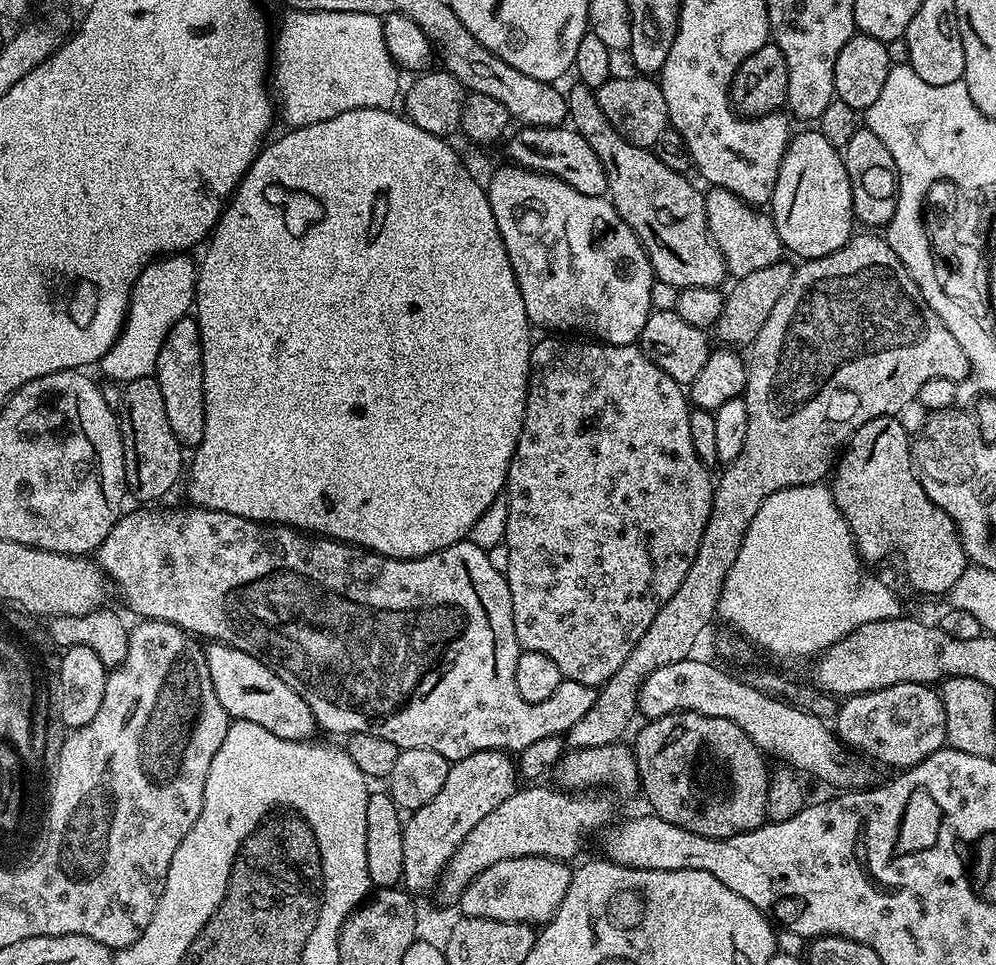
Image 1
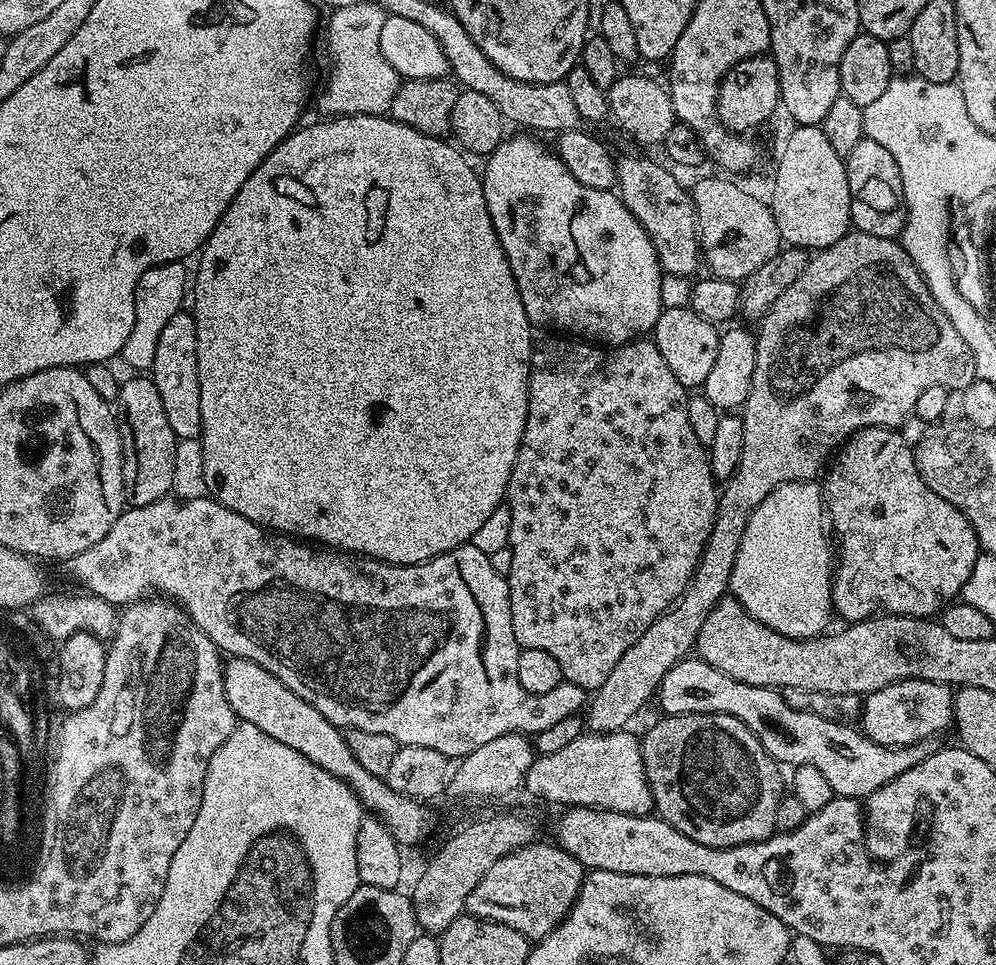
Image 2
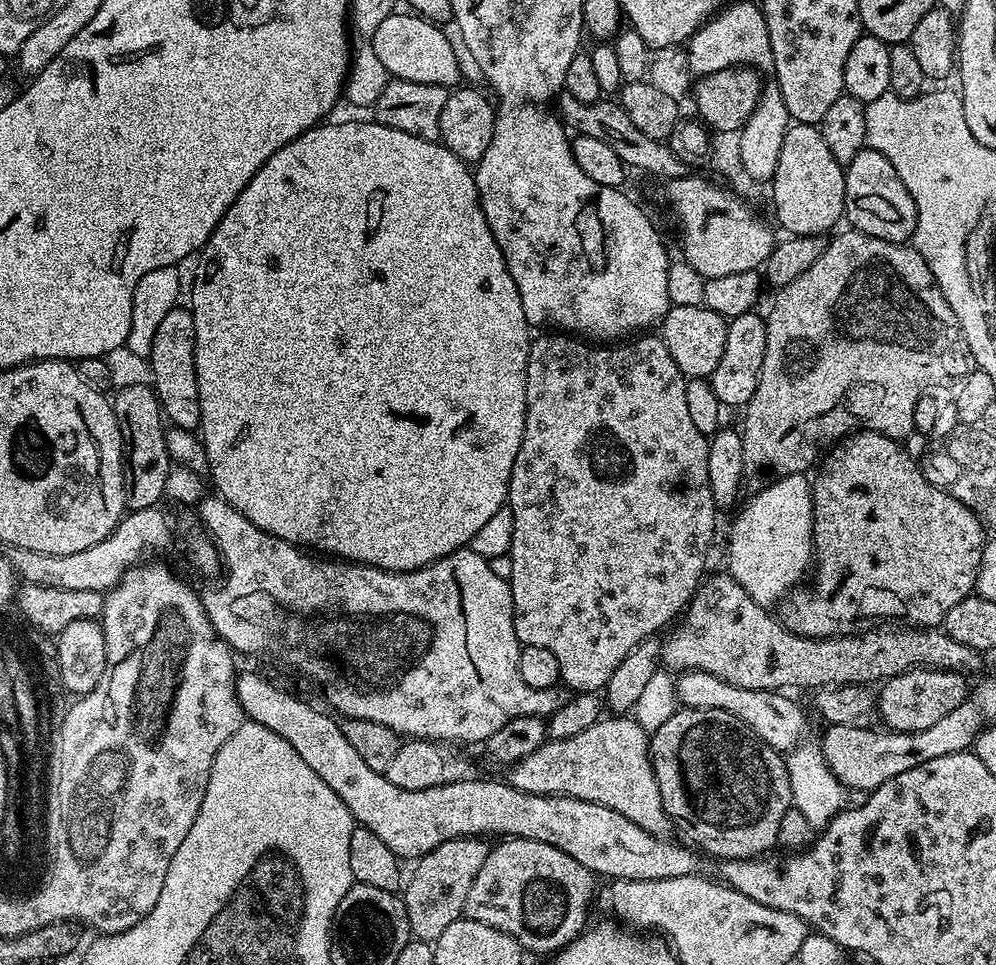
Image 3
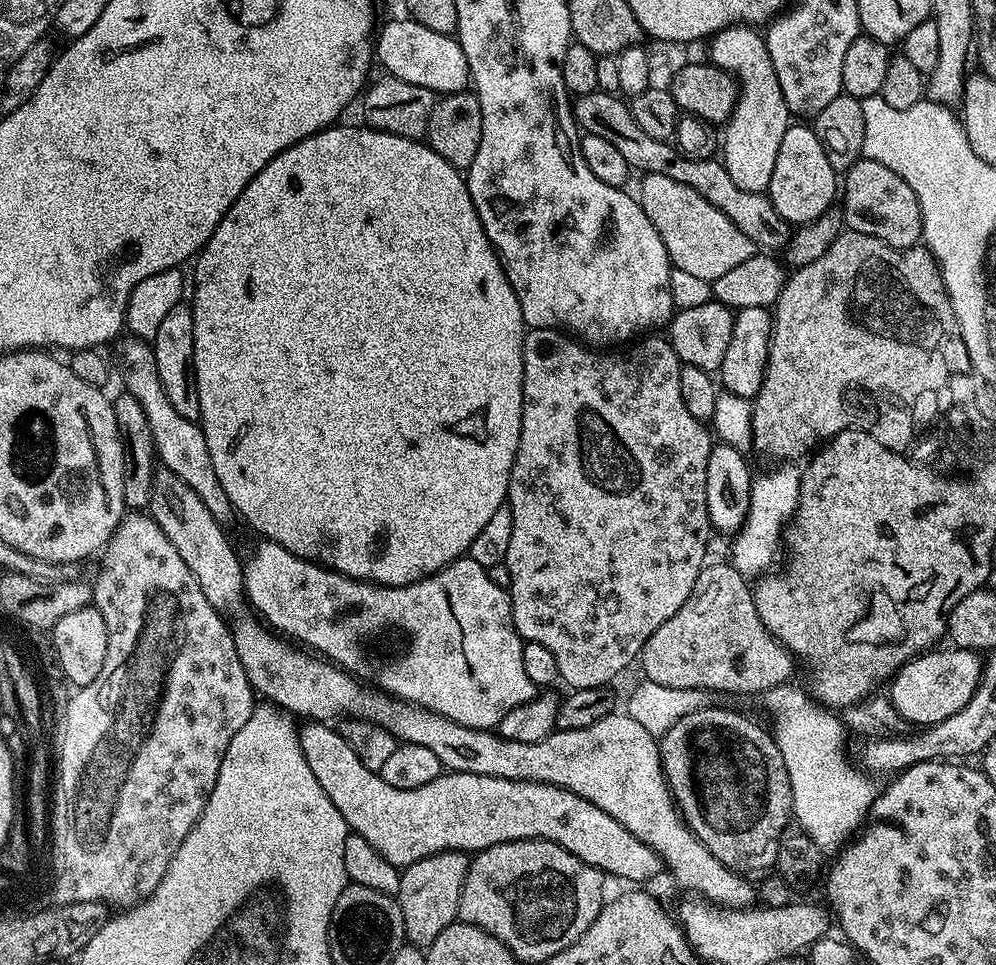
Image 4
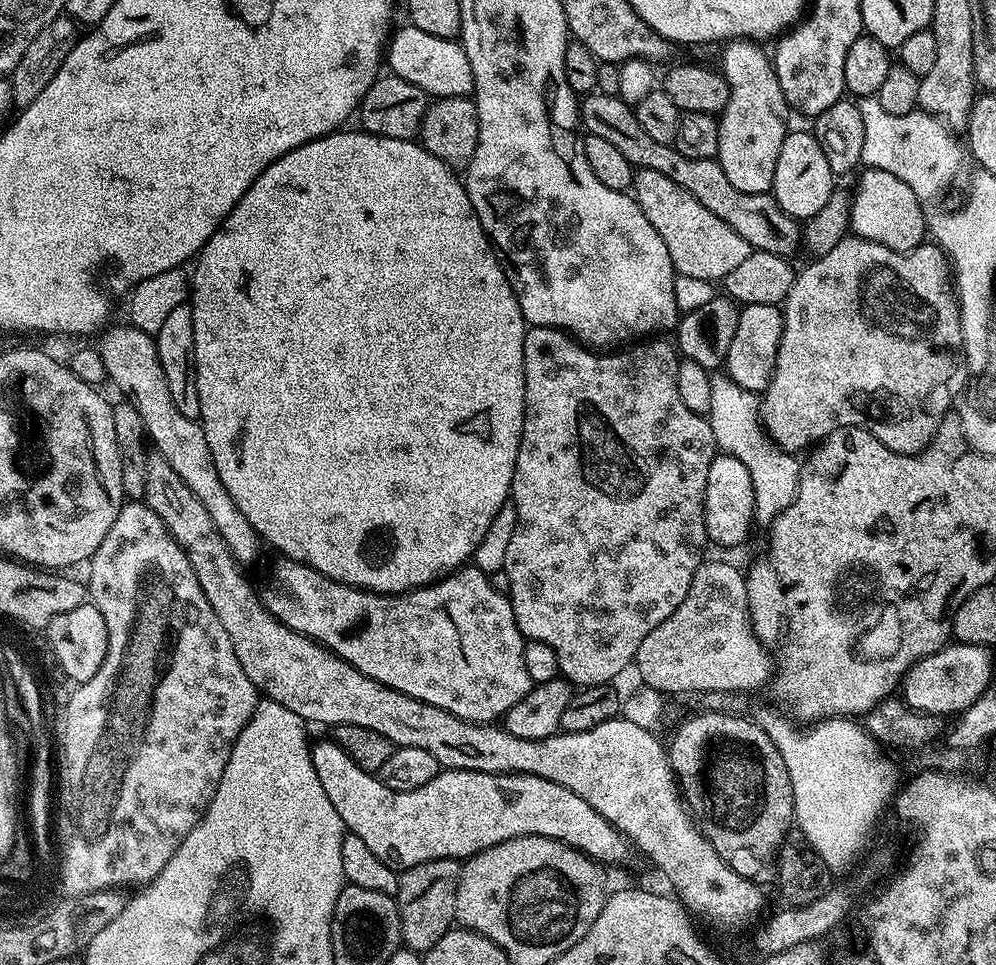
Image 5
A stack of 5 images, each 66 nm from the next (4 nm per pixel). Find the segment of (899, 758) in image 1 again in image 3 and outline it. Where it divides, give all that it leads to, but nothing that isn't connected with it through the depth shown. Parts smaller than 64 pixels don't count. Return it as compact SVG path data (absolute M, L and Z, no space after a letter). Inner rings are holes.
M911 668L897 676L883 681L878 692L878 716L883 727L893 732L926 730L934 722L942 722L950 710L957 708L970 691L965 677L949 668Z

